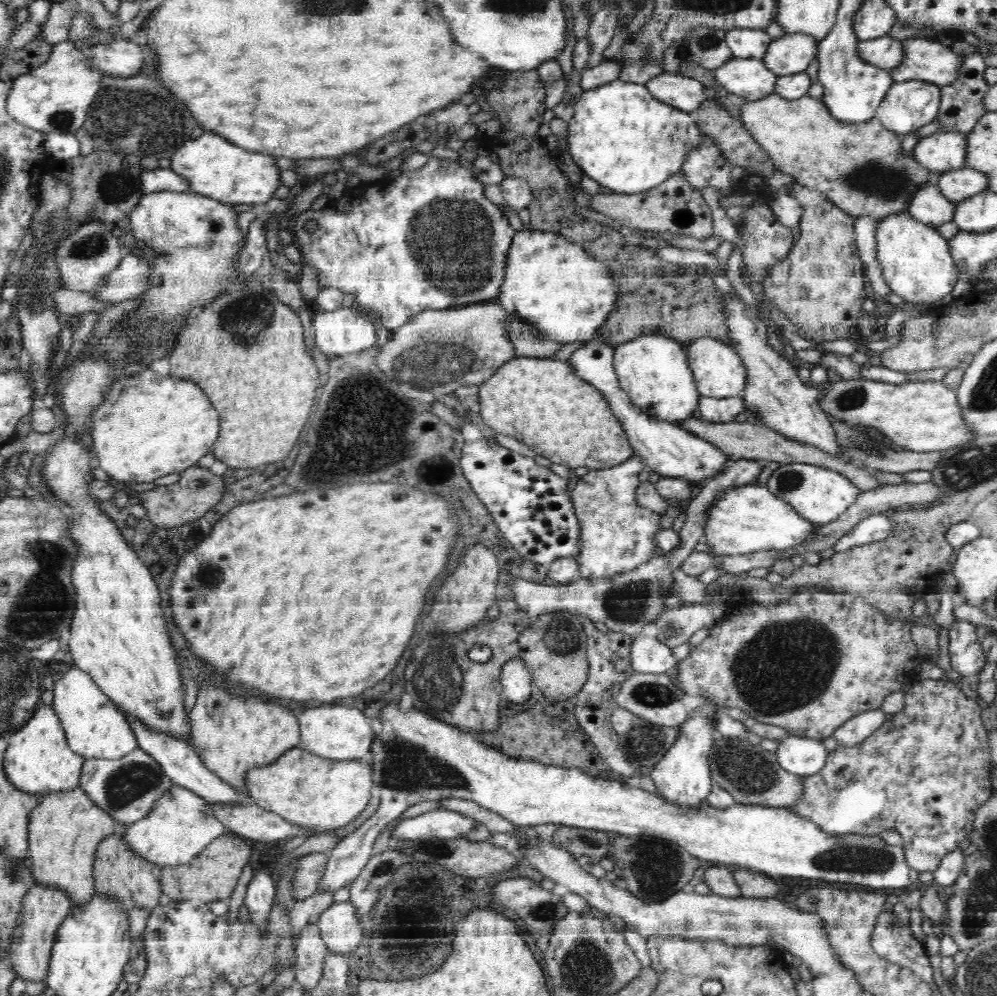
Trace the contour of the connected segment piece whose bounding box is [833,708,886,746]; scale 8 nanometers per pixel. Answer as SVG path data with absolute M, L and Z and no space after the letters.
M881 708L858 714L844 722L840 728L836 728L833 736L838 744L846 746L865 741L884 724L886 718L884 714Z

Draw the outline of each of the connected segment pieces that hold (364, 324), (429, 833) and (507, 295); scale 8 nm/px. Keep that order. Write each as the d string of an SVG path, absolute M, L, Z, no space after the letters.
M342 306L332 312L316 312L311 320L314 346L326 355L350 354L378 347L376 328L368 315L360 316L356 309Z
M441 807L402 820L394 826L390 840L396 843L404 840L416 842L416 840L434 838L445 842L450 838L470 834L474 828L476 828L474 819Z
M522 230L513 238L507 254L506 278L495 298L500 306L510 311L512 317L535 326L543 334L541 337L556 342L591 341L597 335L600 326L615 308L616 286L608 276L604 264L580 245L570 244L562 235L548 231Z

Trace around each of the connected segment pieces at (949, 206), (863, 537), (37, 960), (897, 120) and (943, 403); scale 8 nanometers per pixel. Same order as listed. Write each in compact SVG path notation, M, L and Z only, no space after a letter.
M930 183L914 194L906 214L928 226L939 227L944 222L952 222L956 205L942 196L934 183Z
M884 512L870 514L868 518L860 520L838 540L833 546L836 553L849 551L851 548L865 545L874 541L884 540L893 533L893 526Z
M35 882L24 894L22 909L17 918L17 925L13 930L12 944L9 949L11 966L15 975L26 980L46 980L50 962L52 947L56 940L56 930L60 928L64 918L73 910L72 899L66 891L56 886L44 886Z
M920 80L895 82L885 94L884 100L877 108L875 117L883 128L903 136L908 132L922 128L924 124L930 124L939 113L940 103L941 90L936 83Z
M865 378L841 379L831 383L821 398L818 398L817 403L832 421L840 421L850 427L870 427L877 430L890 440L896 449L943 451L976 438L973 436L973 430L968 429L968 425L962 419L956 391L942 381L910 381L896 385Z

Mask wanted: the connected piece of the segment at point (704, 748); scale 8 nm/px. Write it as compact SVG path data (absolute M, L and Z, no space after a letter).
M705 699L698 708L694 708L688 720L680 726L680 734L676 742L668 748L661 762L651 770L651 779L654 781L657 792L668 802L679 803L680 806L697 807L704 802L712 790L708 757L714 740L712 737L712 732L715 730L714 720L721 709L712 699Z

